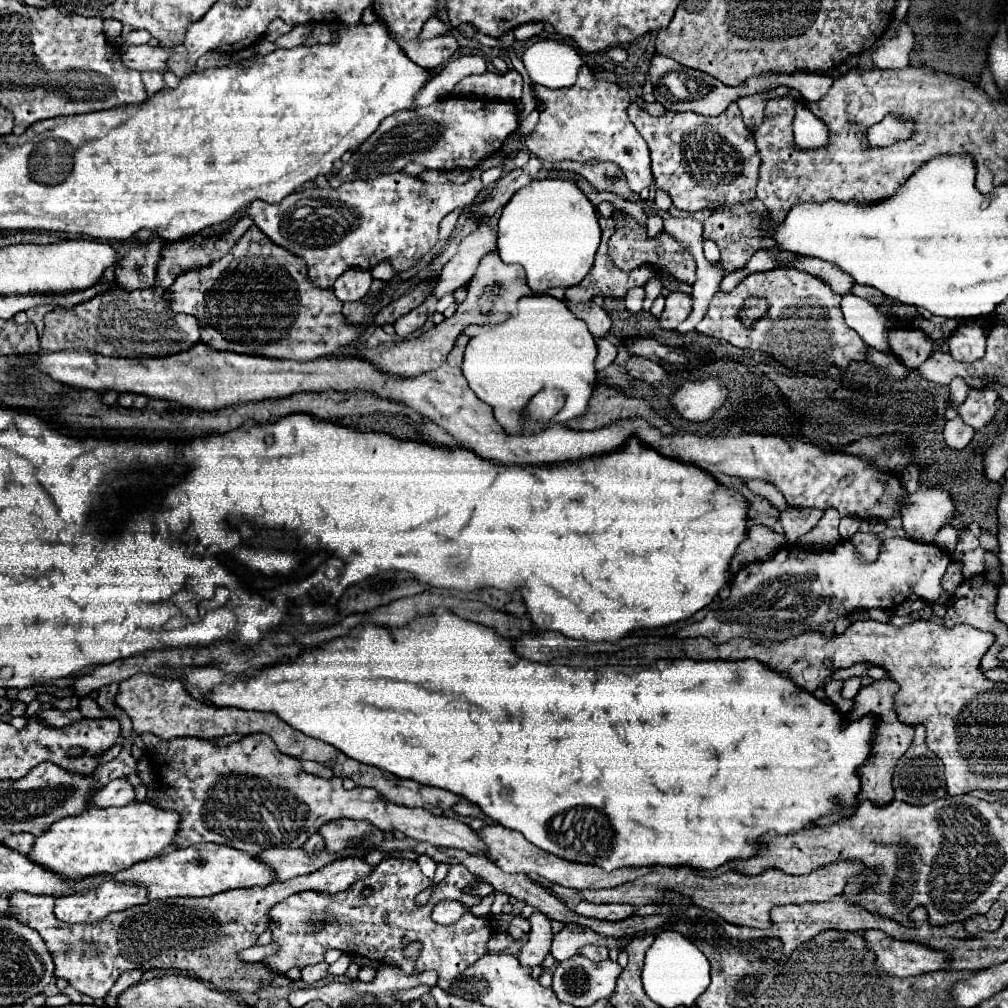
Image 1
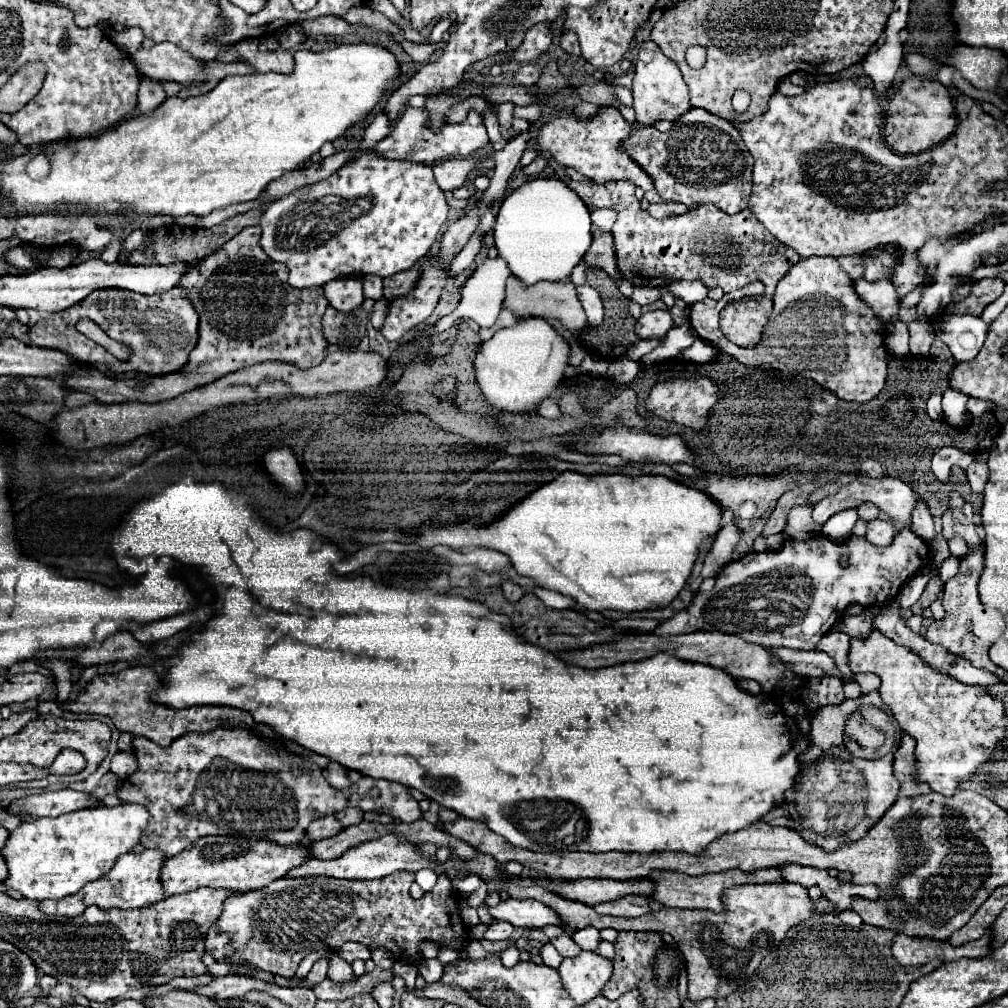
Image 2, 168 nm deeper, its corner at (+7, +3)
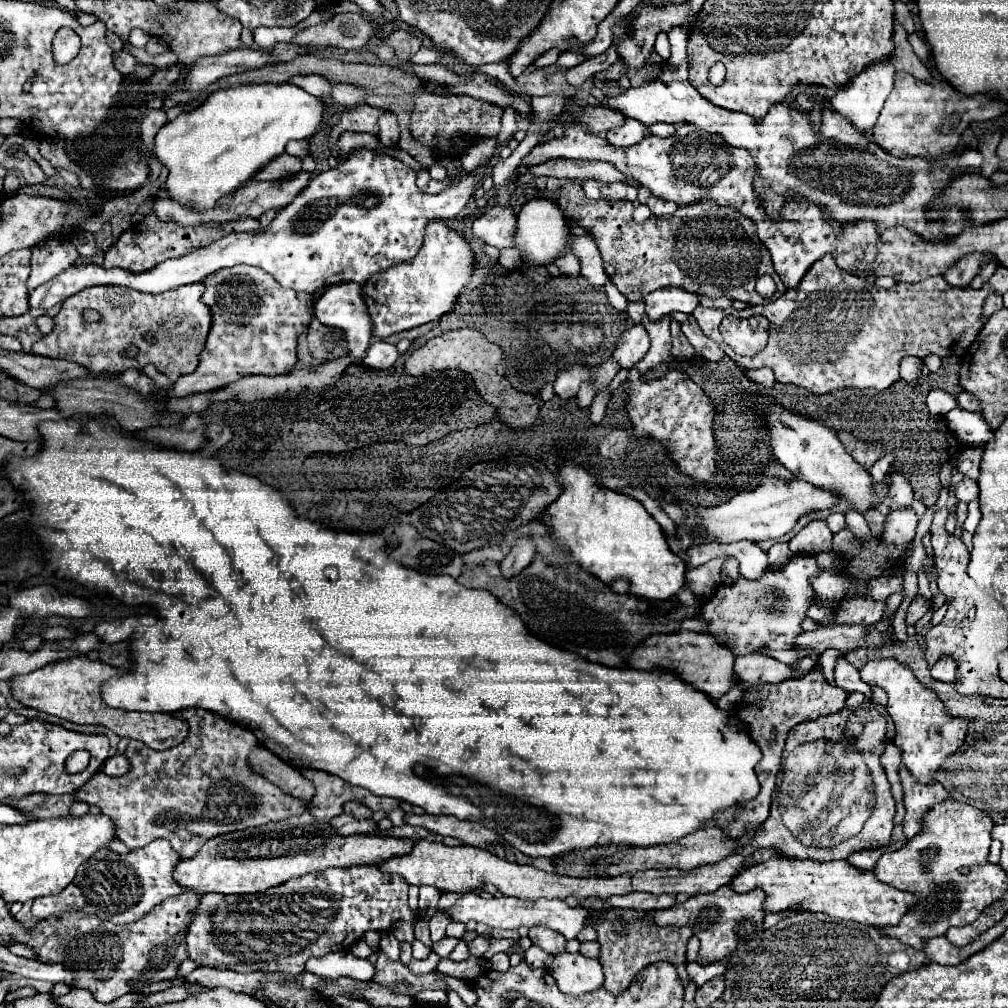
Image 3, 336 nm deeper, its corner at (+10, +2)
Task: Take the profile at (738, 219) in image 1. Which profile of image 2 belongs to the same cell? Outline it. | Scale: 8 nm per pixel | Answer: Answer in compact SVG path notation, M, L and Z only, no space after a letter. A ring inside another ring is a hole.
M568 182L568 186L594 208L612 208L618 212L612 236L616 248L616 266L622 278L632 286L666 286L670 280L702 280L711 289L720 287L724 292L734 292L752 282L762 282L774 290L780 278L800 260L800 256L786 244L778 242L754 218L750 210L734 216L718 210L714 204L702 204L676 218L654 220L636 200L636 185L632 182ZM712 254L720 256L720 264L706 262Z

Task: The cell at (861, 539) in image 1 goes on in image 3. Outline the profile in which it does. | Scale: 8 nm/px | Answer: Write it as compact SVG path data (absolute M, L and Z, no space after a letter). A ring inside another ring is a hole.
M909 507L897 509L885 517L883 533L879 539L885 541L887 545L907 545L913 541L915 529L917 529L917 515Z

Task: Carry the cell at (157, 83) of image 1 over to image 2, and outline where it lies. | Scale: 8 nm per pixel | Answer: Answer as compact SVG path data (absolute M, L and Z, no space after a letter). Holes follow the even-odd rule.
M142 80L138 90L138 108L142 114L148 114L156 110L166 100L166 92L162 90L162 84L156 80Z

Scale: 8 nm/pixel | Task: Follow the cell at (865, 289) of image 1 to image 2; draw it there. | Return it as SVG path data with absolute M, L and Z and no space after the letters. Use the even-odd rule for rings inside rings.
M984 278L974 284L970 296L948 308L950 314L974 314L982 316L984 308L992 304L1004 292L1004 282L1000 278Z

